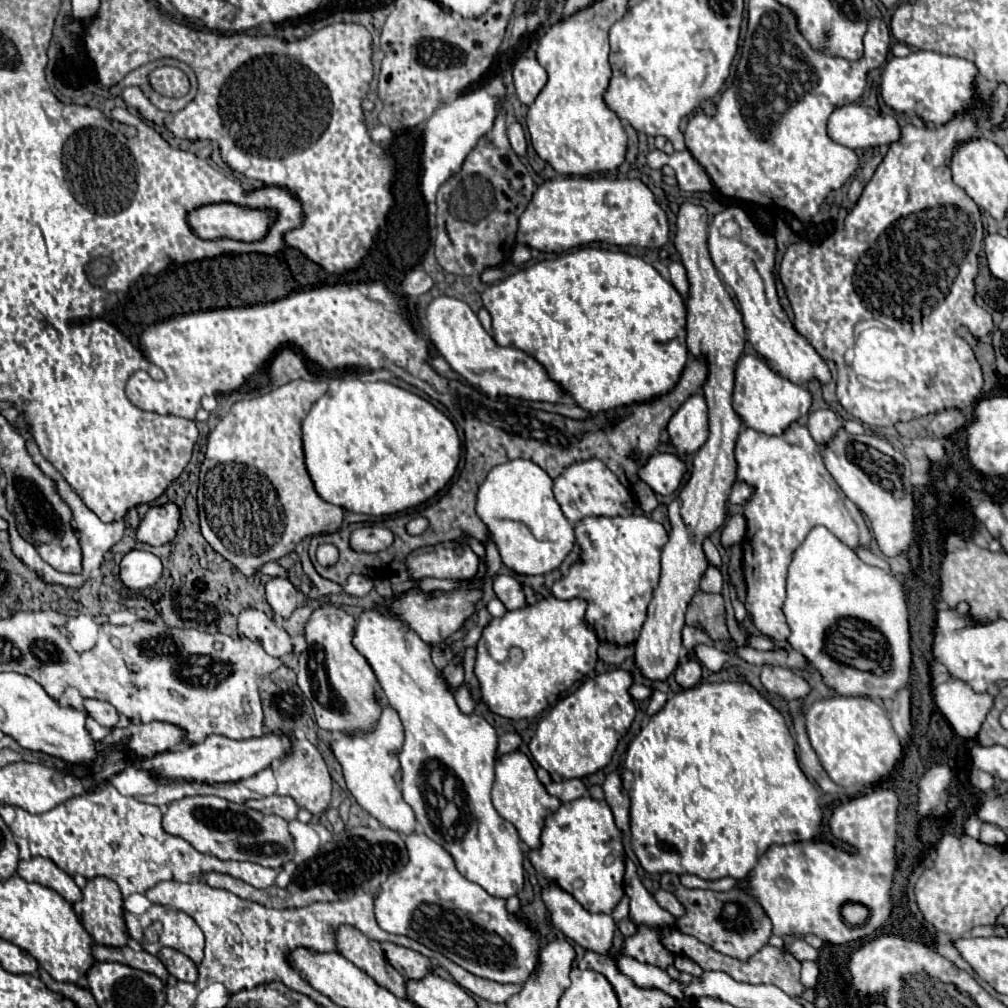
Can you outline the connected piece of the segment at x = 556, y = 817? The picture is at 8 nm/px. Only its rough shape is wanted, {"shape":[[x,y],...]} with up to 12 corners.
{"shape":[[583,796],[547,818],[527,860],[585,910],[625,894],[621,830]]}

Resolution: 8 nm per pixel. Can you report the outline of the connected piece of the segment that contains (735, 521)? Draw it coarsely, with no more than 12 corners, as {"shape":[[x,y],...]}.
{"shape":[[741,514],[729,516],[721,530],[721,544],[731,546],[745,536]]}

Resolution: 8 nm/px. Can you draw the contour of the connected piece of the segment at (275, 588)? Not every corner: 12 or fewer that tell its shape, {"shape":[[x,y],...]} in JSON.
{"shape":[[285,576],[265,584],[267,602],[279,618],[297,608],[297,590]]}

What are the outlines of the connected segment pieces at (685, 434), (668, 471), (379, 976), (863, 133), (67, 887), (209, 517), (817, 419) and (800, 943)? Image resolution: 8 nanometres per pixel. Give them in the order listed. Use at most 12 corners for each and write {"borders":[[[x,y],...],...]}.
{"borders":[[[689,396],[667,424],[673,446],[697,452],[709,436],[707,404]],[[655,452],[639,478],[657,494],[673,494],[685,476],[675,454]],[[357,928],[337,930],[337,948],[397,998],[405,998],[401,976]],[[859,104],[835,108],[831,140],[853,150],[901,136],[895,116]],[[19,860],[17,874],[43,884],[67,902],[81,900],[73,878],[51,860]],[[329,377],[243,394],[209,434],[201,532],[245,576],[345,510],[301,420]],[[829,408],[809,414],[807,430],[817,444],[829,442],[843,422]],[[795,938],[789,950],[799,962],[815,960],[817,950],[803,938]]]}

